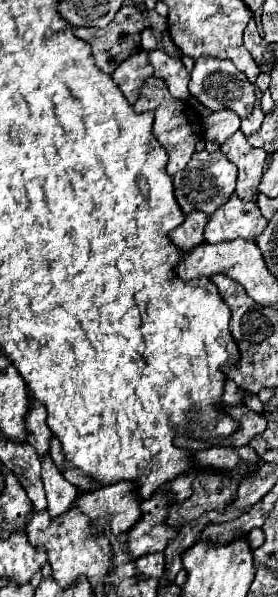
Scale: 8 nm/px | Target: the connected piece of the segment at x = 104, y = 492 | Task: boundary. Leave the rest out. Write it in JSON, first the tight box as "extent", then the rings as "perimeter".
{"extent":[74,482,140,534],"perimeter":[[[116,482],[116,484],[100,486],[100,488],[84,494],[84,496],[80,496],[74,504],[84,514],[88,514],[98,528],[104,528],[106,524],[110,524],[114,534],[126,532],[128,528],[132,528],[132,524],[136,524],[136,520],[140,520],[140,500],[136,500],[136,490],[128,482]]]}

